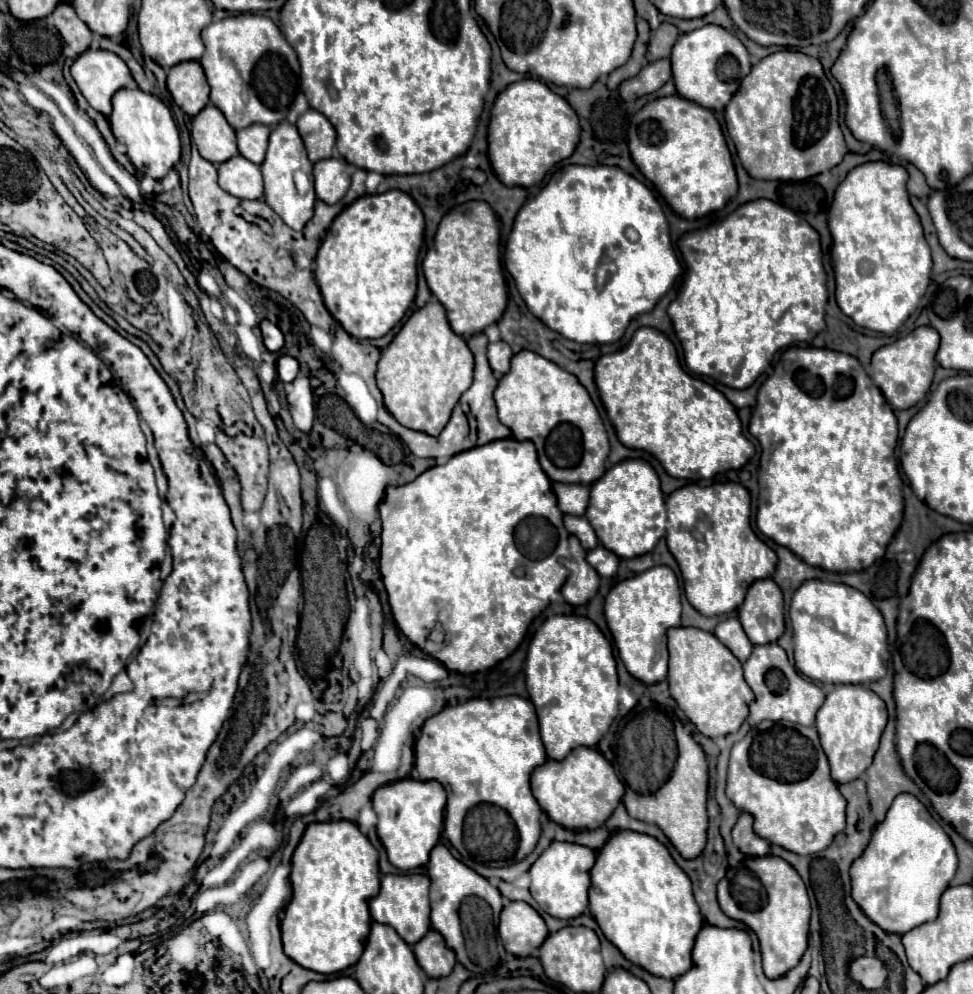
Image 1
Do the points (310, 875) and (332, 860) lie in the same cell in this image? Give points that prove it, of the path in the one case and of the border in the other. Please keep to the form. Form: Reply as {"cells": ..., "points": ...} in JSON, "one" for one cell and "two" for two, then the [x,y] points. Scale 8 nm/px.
{"cells":"one","points":[[319,865]]}

